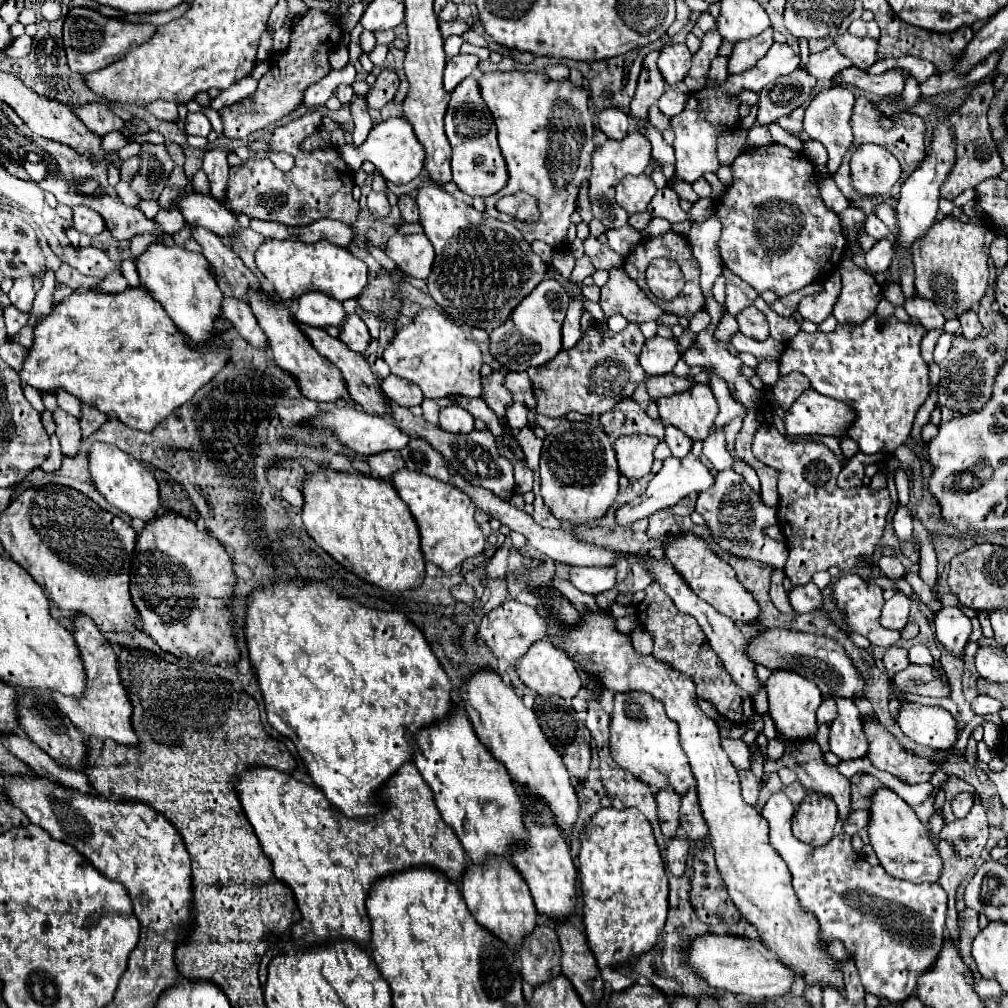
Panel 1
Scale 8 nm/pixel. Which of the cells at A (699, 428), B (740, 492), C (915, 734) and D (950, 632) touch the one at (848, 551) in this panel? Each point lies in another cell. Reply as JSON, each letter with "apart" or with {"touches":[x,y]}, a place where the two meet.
{"A":"apart","B":{"touches":[788,553]},"C":"apart","D":"apart"}

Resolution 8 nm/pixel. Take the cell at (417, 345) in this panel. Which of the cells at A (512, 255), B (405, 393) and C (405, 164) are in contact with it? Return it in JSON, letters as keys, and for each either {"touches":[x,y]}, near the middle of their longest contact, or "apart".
{"A":{"touches":[453,320]},"B":{"touches":[411,382]},"C":"apart"}

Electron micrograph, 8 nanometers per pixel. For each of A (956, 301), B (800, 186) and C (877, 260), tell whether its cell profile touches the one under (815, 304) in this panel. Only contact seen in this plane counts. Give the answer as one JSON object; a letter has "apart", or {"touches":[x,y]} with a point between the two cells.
{"A":"apart","B":{"touches":[830,273]},"C":"apart"}

